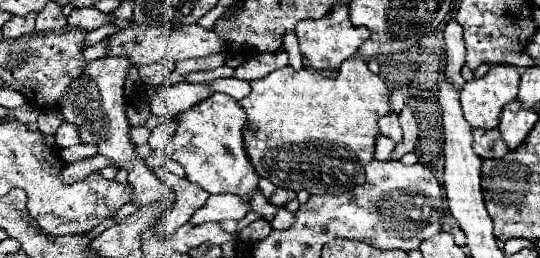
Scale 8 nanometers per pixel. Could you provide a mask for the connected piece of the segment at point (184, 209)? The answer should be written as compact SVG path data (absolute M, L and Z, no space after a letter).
M156 167L154 173L160 177L160 181L176 191L176 201L174 207L166 213L164 221L158 223L154 227L154 235L160 239L168 239L170 235L174 235L174 231L178 227L182 227L184 223L188 223L188 219L192 217L192 213L196 209L200 209L206 199L210 197L204 189L200 189L198 185L190 183L188 179L178 179L176 175L172 175L170 171L166 171L166 167Z

